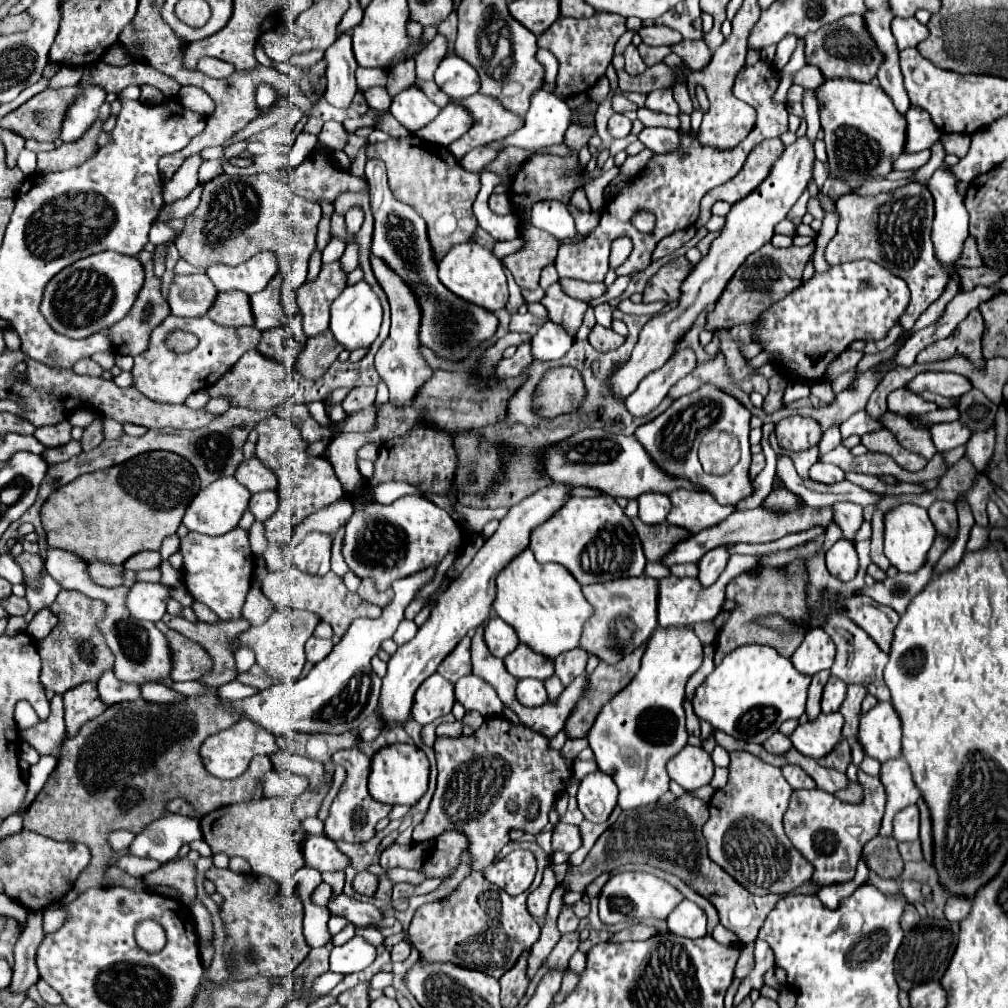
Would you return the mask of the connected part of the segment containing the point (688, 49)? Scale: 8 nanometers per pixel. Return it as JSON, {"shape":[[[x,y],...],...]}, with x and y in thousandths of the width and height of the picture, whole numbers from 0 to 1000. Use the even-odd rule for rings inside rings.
{"shape":[[[675,41],[671,45],[665,47],[667,53],[671,53],[685,68],[696,68],[700,66],[700,63],[704,61],[704,51],[700,47],[700,43],[694,41]]]}

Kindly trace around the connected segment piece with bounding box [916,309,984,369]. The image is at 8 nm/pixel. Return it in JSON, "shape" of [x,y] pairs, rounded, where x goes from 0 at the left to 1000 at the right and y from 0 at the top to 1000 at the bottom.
{"shape":[[[966,307],[956,318],[950,320],[950,324],[944,328],[942,334],[915,346],[909,354],[909,360],[929,360],[954,352],[960,358],[964,358],[970,366],[976,366],[976,354],[972,346],[974,328],[976,328],[974,313],[970,307]]]}

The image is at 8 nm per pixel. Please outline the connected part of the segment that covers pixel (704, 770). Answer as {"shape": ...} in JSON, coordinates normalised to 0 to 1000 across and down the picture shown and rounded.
{"shape":[[[683,739],[663,755],[663,769],[685,787],[704,779],[708,771],[708,757],[704,747],[696,741]]]}

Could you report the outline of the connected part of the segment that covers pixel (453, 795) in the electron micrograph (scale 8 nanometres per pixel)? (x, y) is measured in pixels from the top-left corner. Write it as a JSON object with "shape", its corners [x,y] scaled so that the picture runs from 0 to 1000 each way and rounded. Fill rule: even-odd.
{"shape":[[[482,711],[476,723],[472,723],[468,729],[456,729],[456,731],[435,731],[431,737],[433,745],[433,757],[435,757],[435,781],[429,791],[427,803],[417,818],[411,820],[409,834],[423,834],[431,828],[437,828],[442,822],[456,822],[458,826],[466,828],[466,848],[468,848],[468,860],[480,864],[482,870],[486,870],[486,876],[494,878],[506,888],[514,888],[526,880],[526,876],[518,876],[520,866],[504,864],[500,860],[490,860],[490,850],[494,844],[506,834],[508,822],[520,822],[526,828],[534,828],[544,818],[544,809],[554,793],[563,781],[563,775],[567,771],[569,755],[558,749],[556,743],[546,743],[546,733],[538,727],[528,725],[526,721],[520,721],[518,717],[506,717],[500,711]],[[502,791],[512,797],[512,805],[506,807],[502,801]],[[526,791],[536,793],[536,809],[530,814],[520,814],[520,799]]]}

